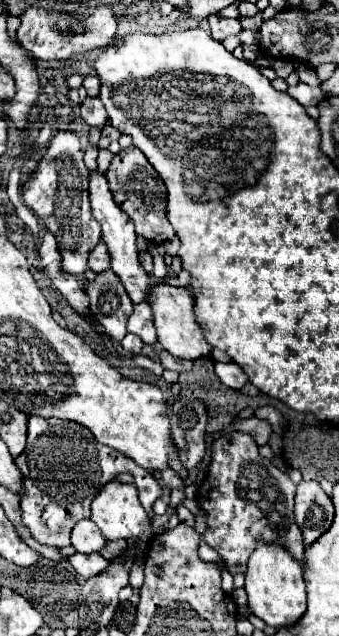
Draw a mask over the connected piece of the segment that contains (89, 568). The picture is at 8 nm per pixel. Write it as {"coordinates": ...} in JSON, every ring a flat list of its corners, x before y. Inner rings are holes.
{"coordinates":[[74,553,72,557,68,557,68,561,84,579,100,575,102,571,106,571,106,567,110,567,110,561,104,559,100,553,90,553,90,555]]}

